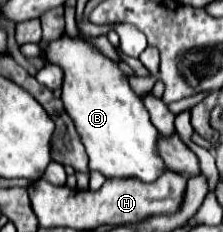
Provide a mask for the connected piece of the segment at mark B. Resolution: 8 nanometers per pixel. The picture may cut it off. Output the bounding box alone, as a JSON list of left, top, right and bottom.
[46,36,166,184]

